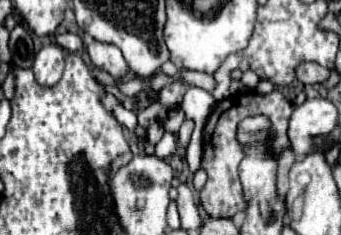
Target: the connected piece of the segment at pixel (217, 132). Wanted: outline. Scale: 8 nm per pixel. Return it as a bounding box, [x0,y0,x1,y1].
[200,90,294,218]

